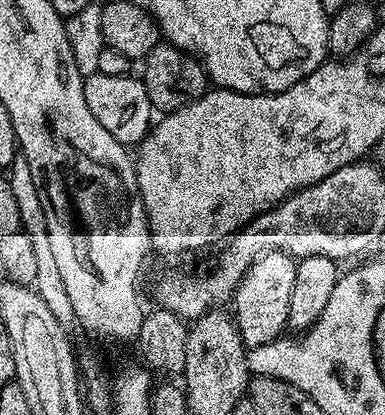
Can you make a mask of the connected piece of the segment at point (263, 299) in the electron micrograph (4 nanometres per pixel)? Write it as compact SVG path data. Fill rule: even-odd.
M265 252L243 274L231 301L231 315L237 322L241 341L246 349L263 346L278 339L289 328L287 309L291 303L291 289L295 282L297 260L286 252Z

